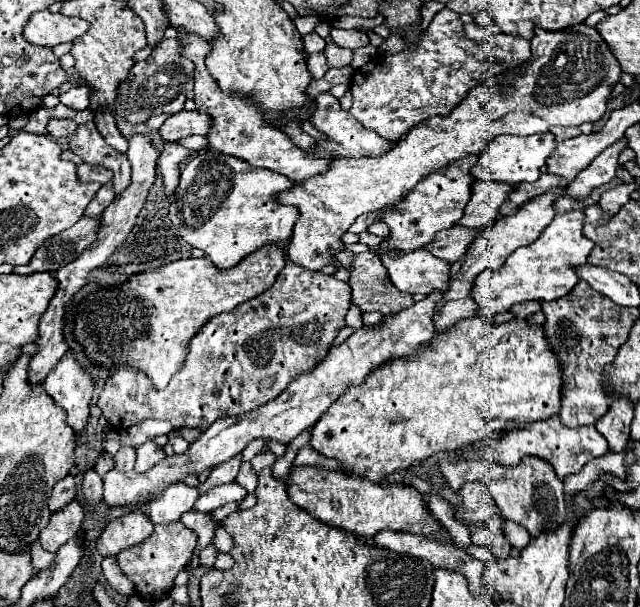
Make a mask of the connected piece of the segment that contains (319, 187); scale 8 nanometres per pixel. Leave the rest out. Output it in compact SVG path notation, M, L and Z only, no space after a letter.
M578 24L574 28L568 28L566 32L546 32L538 30L540 34L540 44L532 42L532 50L538 50L538 58L530 58L522 68L516 72L508 72L506 84L496 84L496 86L476 86L470 90L468 98L446 118L430 118L422 122L420 126L414 126L404 140L400 140L394 150L390 150L384 156L370 156L370 158L342 158L342 160L332 160L330 168L322 172L320 176L312 176L310 180L302 182L292 182L294 188L288 188L284 192L278 192L276 198L280 204L290 204L296 206L300 212L300 218L296 220L294 226L294 236L290 240L288 248L288 258L294 264L300 264L310 270L320 270L336 258L340 250L350 250L354 254L366 252L365 244L356 243L346 245L342 242L342 234L354 224L354 220L364 214L364 212L374 212L374 210L384 210L390 204L394 204L398 198L402 198L406 192L418 184L424 176L430 172L444 168L452 160L458 160L466 154L480 154L484 146L500 136L500 134L514 134L514 136L528 136L536 132L546 132L550 126L580 126L584 122L596 122L604 116L606 112L606 100L610 96L610 86L618 82L620 78L620 68L618 62L614 60L614 54L610 48L606 48L606 42L598 34L596 28L588 28L584 24Z

